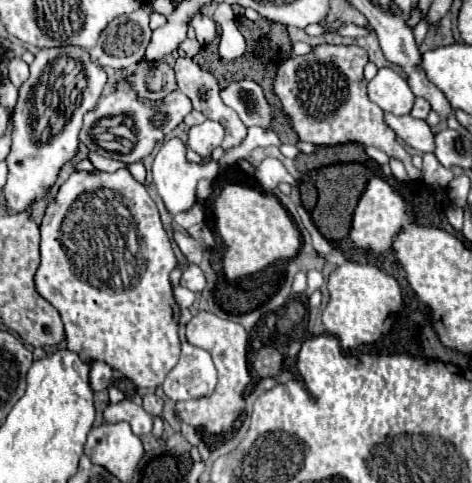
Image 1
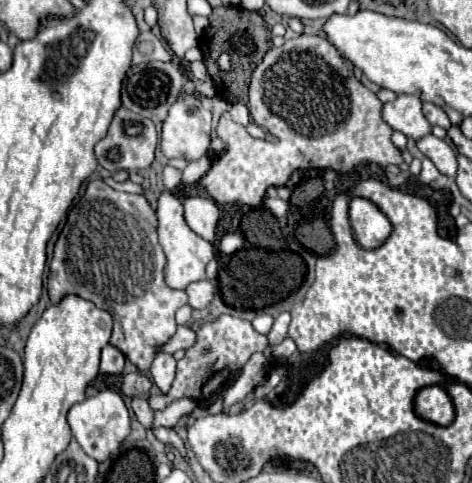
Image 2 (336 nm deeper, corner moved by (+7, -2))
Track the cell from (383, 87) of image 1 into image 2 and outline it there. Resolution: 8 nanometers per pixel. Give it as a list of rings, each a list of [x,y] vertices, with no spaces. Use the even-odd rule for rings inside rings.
[[[398,95],[394,101],[388,101],[382,105],[382,119],[396,131],[402,131],[406,137],[420,139],[430,133],[430,123],[422,115],[422,101],[416,99],[416,95]]]

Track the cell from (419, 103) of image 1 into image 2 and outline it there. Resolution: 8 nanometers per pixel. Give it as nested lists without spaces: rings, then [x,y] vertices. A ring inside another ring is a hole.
[[[424,103],[422,113],[424,113],[424,117],[426,117],[432,125],[440,125],[440,127],[444,127],[444,129],[450,127],[450,119],[448,119],[446,113],[444,113],[440,107],[436,107],[434,103]]]

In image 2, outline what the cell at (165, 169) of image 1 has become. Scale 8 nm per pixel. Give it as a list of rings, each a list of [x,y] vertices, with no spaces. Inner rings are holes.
[[[164,189],[158,197],[158,237],[160,237],[160,245],[164,249],[164,255],[168,259],[166,265],[166,283],[174,289],[186,289],[188,283],[206,279],[206,265],[208,261],[214,257],[214,249],[212,243],[208,243],[206,239],[202,239],[200,235],[196,235],[186,219],[184,219],[184,205],[180,201],[180,197],[176,197],[170,189]]]

